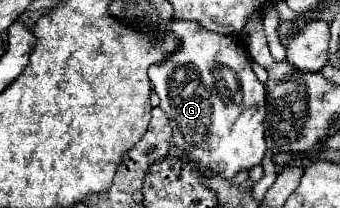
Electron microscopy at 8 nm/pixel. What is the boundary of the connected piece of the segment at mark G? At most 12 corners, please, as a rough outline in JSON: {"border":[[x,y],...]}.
{"border":[[174,20],[148,68],[192,162],[224,178],[266,154],[264,84],[240,38]]}

